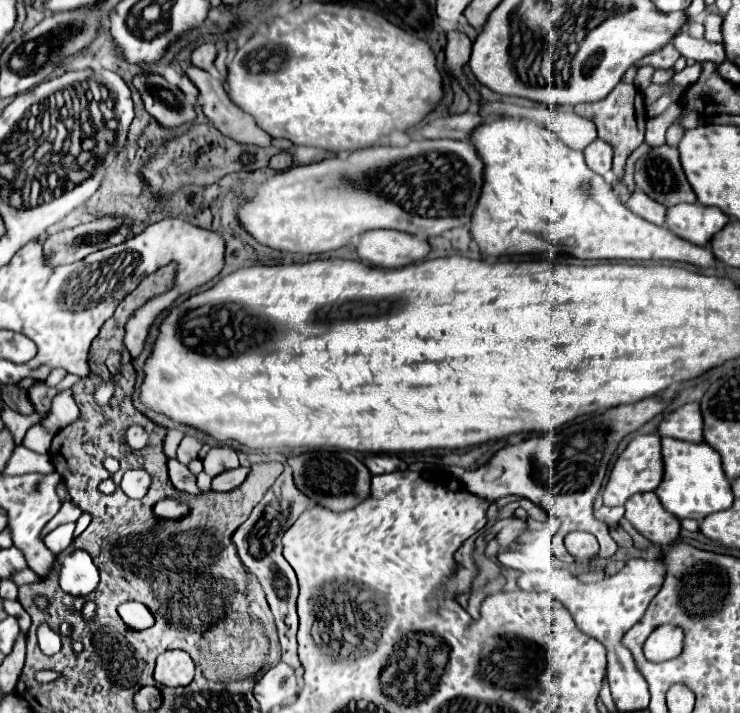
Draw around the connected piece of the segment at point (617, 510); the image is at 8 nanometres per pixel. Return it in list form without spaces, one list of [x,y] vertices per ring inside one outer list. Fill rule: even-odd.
[[[600,507],[594,511],[594,517],[598,521],[604,521],[606,525],[616,525],[624,515],[624,507]]]

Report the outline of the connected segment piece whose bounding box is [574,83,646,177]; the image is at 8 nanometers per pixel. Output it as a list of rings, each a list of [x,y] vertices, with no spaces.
[[[618,83],[604,99],[592,101],[592,103],[580,103],[574,107],[574,111],[586,119],[592,119],[598,127],[598,137],[612,143],[614,147],[614,165],[612,173],[616,177],[622,177],[624,163],[626,163],[626,151],[634,151],[644,141],[644,107],[642,107],[642,95],[636,89],[636,85]]]

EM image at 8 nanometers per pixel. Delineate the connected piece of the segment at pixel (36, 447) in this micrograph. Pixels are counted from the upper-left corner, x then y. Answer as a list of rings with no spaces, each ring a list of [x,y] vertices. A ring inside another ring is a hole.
[[[34,425],[28,429],[26,437],[24,437],[24,447],[36,451],[36,453],[48,453],[48,447],[50,447],[50,441],[52,441],[52,433],[48,433],[42,425]]]

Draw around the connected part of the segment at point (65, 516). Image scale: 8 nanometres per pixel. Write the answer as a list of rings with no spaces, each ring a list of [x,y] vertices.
[[[64,502],[60,511],[46,524],[44,529],[41,531],[40,538],[43,539],[45,535],[54,530],[57,526],[70,522],[75,523],[76,511],[77,521],[80,515],[83,513],[82,510],[72,502]]]

